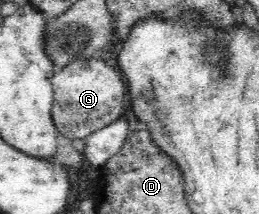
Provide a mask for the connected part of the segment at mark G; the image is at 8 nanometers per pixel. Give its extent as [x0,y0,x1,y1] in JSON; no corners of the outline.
[51,58,124,139]

